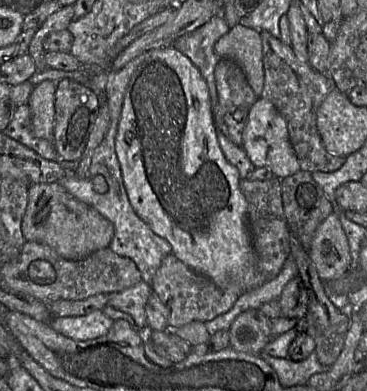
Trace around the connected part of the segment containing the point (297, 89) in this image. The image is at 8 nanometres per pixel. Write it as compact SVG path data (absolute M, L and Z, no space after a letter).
M268 31L260 32L264 67L264 86L261 96L277 108L287 123L289 139L300 164L300 170L334 172L346 157L330 154L324 147L317 130L317 110L335 88L326 74L315 71L309 64L299 60L291 45L284 44Z

